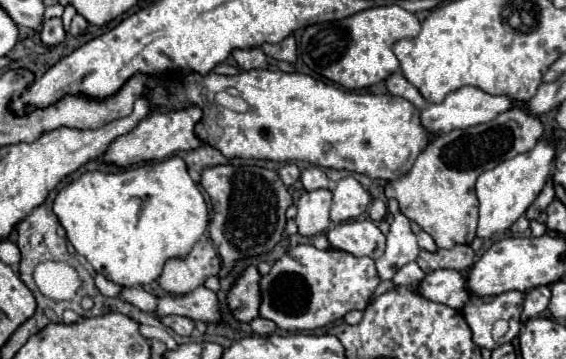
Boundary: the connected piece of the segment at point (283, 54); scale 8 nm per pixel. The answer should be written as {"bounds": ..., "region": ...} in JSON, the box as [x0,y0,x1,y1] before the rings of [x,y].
{"bounds":[262,35,296,63],"region":[[[290,35],[286,37],[282,43],[276,43],[276,45],[262,45],[262,51],[268,55],[268,57],[274,57],[278,61],[288,61],[288,63],[294,63],[296,61],[296,39]]]}

